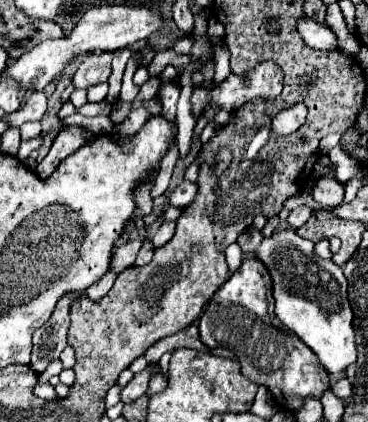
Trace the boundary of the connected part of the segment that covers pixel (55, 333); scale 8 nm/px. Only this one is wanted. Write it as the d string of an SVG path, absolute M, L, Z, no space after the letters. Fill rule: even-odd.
M67 293L61 297L45 325L41 325L33 333L33 353L31 353L31 369L35 373L43 373L47 365L59 359L59 353L67 345L67 329L69 329L69 309L75 299L83 297L83 293Z

